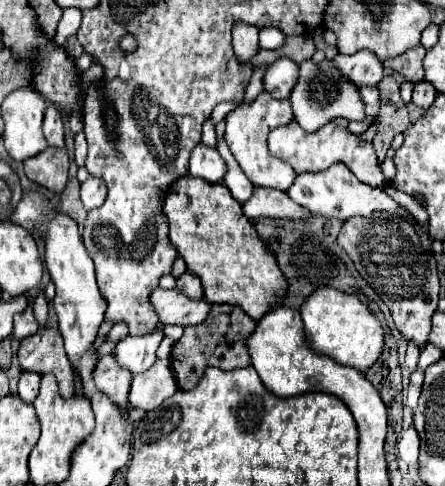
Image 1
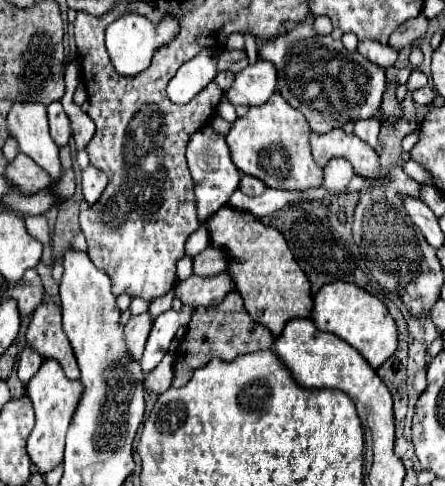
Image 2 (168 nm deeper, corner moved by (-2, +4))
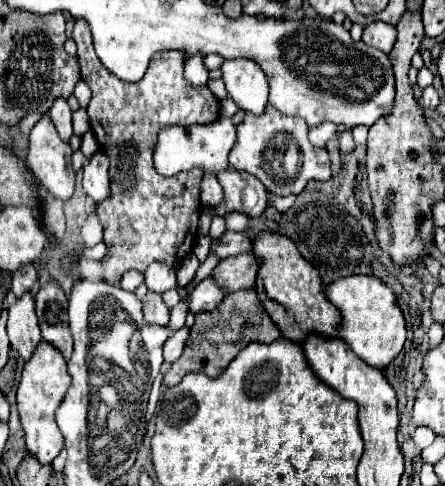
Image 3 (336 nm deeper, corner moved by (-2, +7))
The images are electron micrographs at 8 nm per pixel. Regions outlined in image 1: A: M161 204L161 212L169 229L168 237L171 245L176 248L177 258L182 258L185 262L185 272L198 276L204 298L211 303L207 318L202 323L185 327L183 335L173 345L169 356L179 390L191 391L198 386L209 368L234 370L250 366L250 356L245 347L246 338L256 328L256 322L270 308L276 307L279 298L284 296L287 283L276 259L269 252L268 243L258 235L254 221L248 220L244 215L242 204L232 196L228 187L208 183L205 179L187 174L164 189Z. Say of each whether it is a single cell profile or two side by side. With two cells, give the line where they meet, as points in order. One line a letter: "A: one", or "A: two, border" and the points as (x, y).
A: two, border (211, 304), (216, 302), (233, 304), (257, 321)

